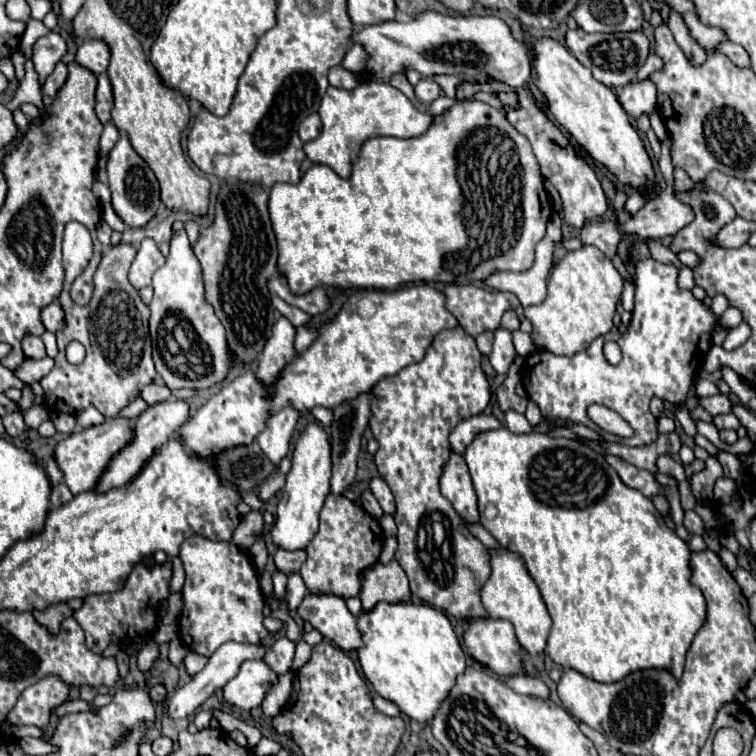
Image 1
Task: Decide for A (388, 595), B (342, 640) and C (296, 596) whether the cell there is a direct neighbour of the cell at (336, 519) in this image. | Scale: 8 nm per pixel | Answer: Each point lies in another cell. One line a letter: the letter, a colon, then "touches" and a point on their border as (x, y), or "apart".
A: touches (360, 575)
B: touches (327, 594)
C: touches (303, 582)

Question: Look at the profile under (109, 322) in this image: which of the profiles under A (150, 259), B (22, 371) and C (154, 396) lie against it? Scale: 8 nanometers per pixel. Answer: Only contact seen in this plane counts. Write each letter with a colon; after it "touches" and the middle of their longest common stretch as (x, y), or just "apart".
A: touches (129, 269)
B: touches (49, 371)
C: touches (143, 388)

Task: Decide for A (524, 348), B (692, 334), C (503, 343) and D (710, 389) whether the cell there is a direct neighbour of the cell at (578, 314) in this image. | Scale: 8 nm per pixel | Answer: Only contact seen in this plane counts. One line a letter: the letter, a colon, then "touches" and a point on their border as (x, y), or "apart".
A: touches (533, 341)
B: touches (576, 352)
C: apart
D: apart

